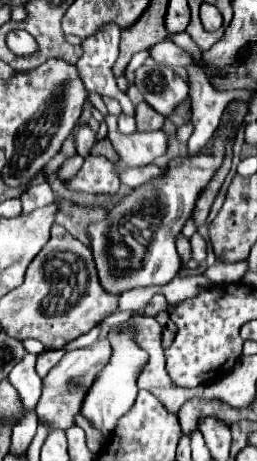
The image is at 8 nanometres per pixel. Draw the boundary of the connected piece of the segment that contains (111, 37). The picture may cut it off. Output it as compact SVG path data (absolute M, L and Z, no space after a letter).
M117 24L99 26L99 30L93 36L83 38L81 42L83 54L75 64L89 92L111 96L115 100L121 100L125 96L117 88L115 76L111 72L119 56L119 34L121 28Z

